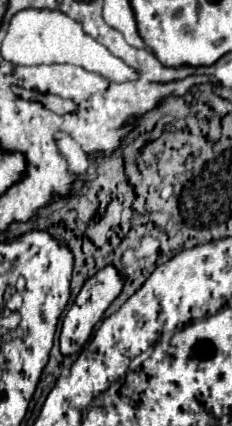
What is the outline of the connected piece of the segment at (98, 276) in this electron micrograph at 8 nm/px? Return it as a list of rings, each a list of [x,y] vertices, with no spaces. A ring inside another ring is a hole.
[[[112,264],[104,266],[104,268],[98,270],[92,278],[86,280],[86,284],[84,284],[82,290],[80,290],[80,294],[76,296],[74,304],[70,306],[68,314],[66,314],[64,320],[62,320],[60,352],[62,352],[64,356],[70,356],[70,354],[80,352],[80,348],[88,342],[88,338],[90,338],[94,326],[98,324],[98,320],[104,316],[106,308],[120,296],[124,284],[126,284],[126,276],[122,276],[122,274],[116,270],[116,266],[112,266]]]

